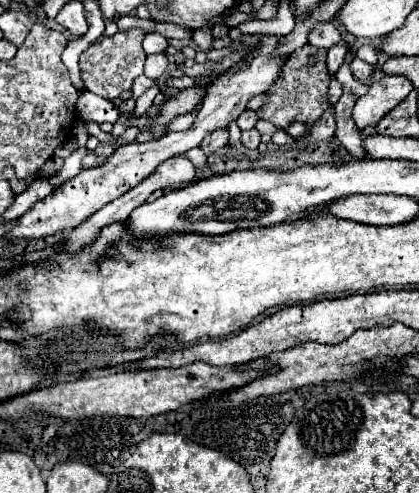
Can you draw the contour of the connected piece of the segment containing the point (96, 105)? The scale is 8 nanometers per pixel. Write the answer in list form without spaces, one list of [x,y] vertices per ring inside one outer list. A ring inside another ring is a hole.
[[[81,92],[79,96],[79,118],[81,120],[93,120],[93,122],[111,122],[115,124],[115,120],[119,118],[119,106],[115,106],[111,100],[105,100],[93,92]]]

